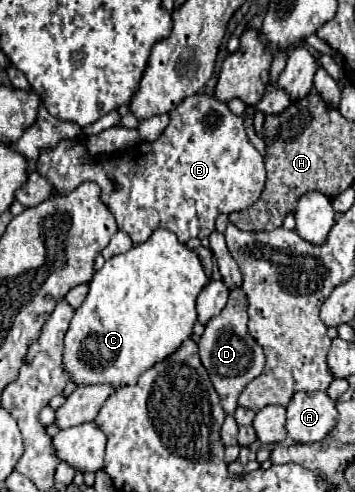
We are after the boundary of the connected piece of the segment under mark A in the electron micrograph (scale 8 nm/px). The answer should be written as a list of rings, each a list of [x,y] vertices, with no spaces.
[[[326,391],[296,393],[286,411],[286,433],[294,443],[322,441],[338,423],[336,401]]]

